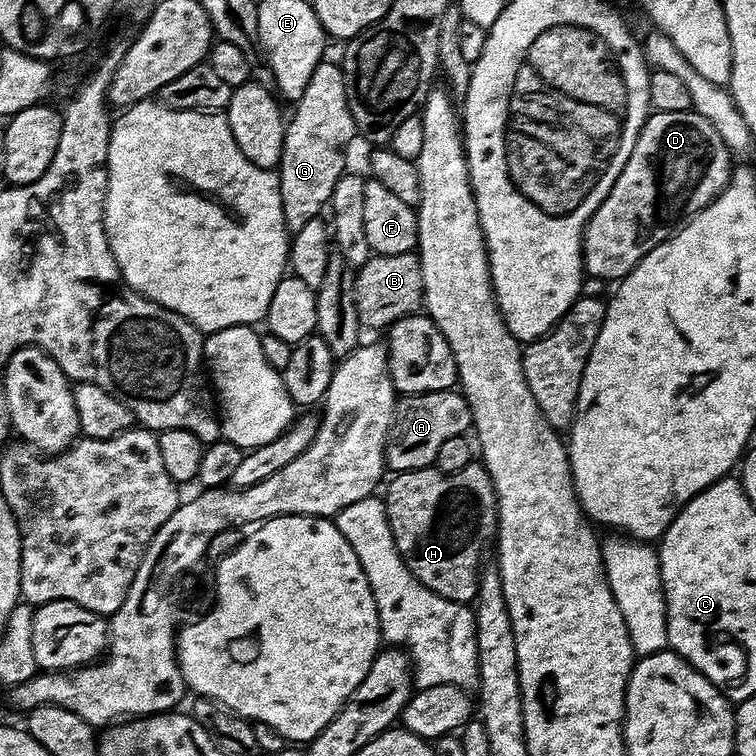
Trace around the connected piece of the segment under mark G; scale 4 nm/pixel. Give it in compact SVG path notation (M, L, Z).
M321 62L310 74L310 82L306 86L306 94L302 94L300 100L295 101L292 112L292 120L287 121L284 129L284 145L282 146L282 158L278 165L280 177L280 193L282 194L282 214L289 233L302 230L306 222L317 219L320 211L329 207L334 186L338 186L338 178L346 171L344 165L344 151L352 139L357 139L356 123L350 114L348 95L346 94L346 82L344 70L339 63L328 64Z

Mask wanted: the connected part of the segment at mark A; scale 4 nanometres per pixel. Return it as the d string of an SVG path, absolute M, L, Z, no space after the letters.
M459 391L401 395L396 402L392 428L388 432L388 441L384 447L385 465L393 473L431 468L435 465L441 446L449 438L465 435L472 427L472 411L468 399Z

